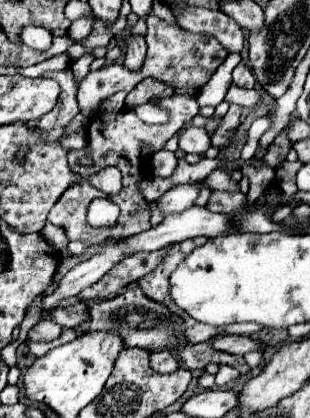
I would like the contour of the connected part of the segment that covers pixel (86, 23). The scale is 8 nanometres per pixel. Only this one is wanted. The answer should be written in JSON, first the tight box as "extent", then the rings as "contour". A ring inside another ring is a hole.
{"extent":[67,17,93,41],"contour":[[[79,17],[77,21],[71,23],[67,35],[73,39],[73,41],[81,41],[83,37],[87,37],[91,33],[91,27],[93,27],[93,19],[91,17]]]}

